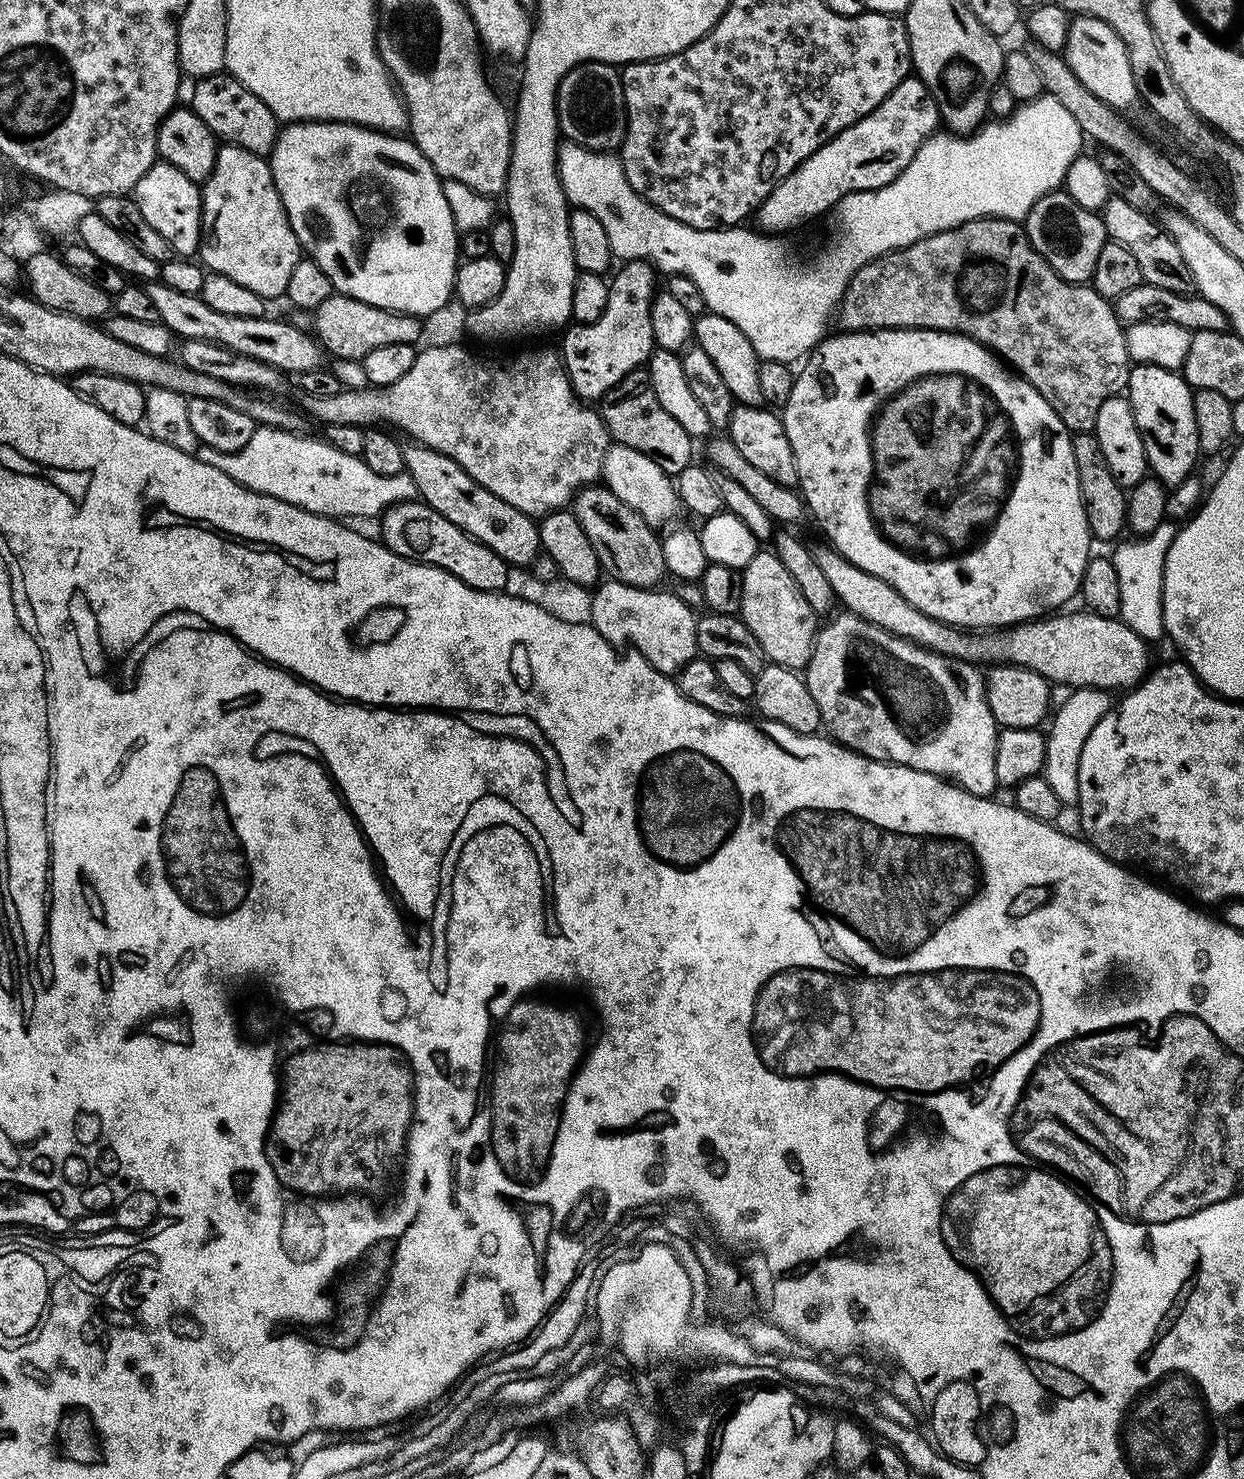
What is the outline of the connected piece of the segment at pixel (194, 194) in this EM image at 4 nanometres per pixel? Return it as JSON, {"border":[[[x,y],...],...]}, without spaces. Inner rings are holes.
{"border":[[[165,162],[153,164],[152,169],[141,178],[134,189],[134,199],[138,210],[142,210],[142,215],[146,217],[146,222],[166,238],[166,242],[172,244],[173,253],[192,254],[200,247],[200,193],[201,185],[186,176],[180,169],[174,165]]]}

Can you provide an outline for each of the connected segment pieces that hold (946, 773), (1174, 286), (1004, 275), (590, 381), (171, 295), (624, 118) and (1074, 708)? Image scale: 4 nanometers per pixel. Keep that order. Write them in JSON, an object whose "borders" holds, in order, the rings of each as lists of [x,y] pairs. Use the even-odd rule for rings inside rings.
{"borders":[[[[840,610],[840,613],[838,612],[828,620],[833,619],[825,628],[823,625],[817,631],[812,645],[812,657],[808,659],[808,666],[802,672],[804,685],[810,690],[810,698],[814,698],[814,702],[818,702],[820,723],[826,732],[828,728],[829,733],[827,732],[827,735],[835,743],[843,744],[844,747],[852,749],[853,752],[859,752],[861,756],[866,756],[869,760],[883,760],[889,764],[901,764],[919,772],[929,772],[931,776],[938,776],[942,780],[949,781],[963,788],[965,792],[975,796],[991,797],[995,793],[992,791],[997,791],[998,788],[994,774],[998,725],[994,714],[990,714],[990,706],[986,702],[984,676],[981,669],[977,665],[966,663],[965,660],[952,660],[948,656],[920,648],[917,644],[911,644],[909,640],[903,640],[878,626],[874,626],[874,622],[866,622],[850,611]]],[[[1118,194],[1112,195],[1102,210],[1104,228],[1108,231],[1108,240],[1118,242],[1118,246],[1126,246],[1130,254],[1134,254],[1138,267],[1142,269],[1145,284],[1162,286],[1162,290],[1174,290],[1183,296],[1193,291],[1190,266],[1186,266],[1186,258],[1182,258],[1182,250],[1174,242],[1174,238],[1163,227],[1160,228],[1151,220],[1148,212],[1138,210],[1126,202]]],[[[982,216],[978,220],[967,220],[964,224],[936,232],[933,236],[923,236],[910,246],[896,248],[886,253],[885,256],[879,256],[877,260],[872,260],[866,266],[862,266],[846,286],[844,296],[840,300],[840,307],[834,313],[834,320],[835,323],[841,324],[839,327],[845,332],[870,332],[878,328],[929,328],[939,332],[957,332],[963,336],[973,336],[979,344],[985,344],[987,348],[992,349],[1001,361],[1007,362],[1029,384],[1033,384],[1052,403],[1054,414],[1062,418],[1064,425],[1073,434],[1096,431],[1098,410],[1102,402],[1106,402],[1106,398],[1111,396],[1121,395],[1127,389],[1128,374],[1134,364],[1133,357],[1128,355],[1125,325],[1116,316],[1116,309],[1110,301],[1105,296],[1099,296],[1096,289],[1088,284],[1066,282],[1048,265],[1046,258],[1042,258],[1042,254],[1034,250],[1027,234],[1024,233],[1023,223],[999,216]]],[[[642,260],[627,261],[617,270],[616,277],[611,277],[602,318],[589,324],[573,323],[567,329],[569,332],[558,352],[572,389],[581,400],[599,402],[610,389],[618,386],[618,382],[622,382],[622,378],[626,378],[626,374],[647,365],[648,357],[654,351],[650,306],[658,291],[656,279],[658,276],[651,264]]],[[[160,280],[149,281],[145,288],[158,309],[159,321],[167,325],[173,335],[181,339],[205,340],[224,346],[232,352],[252,357],[286,374],[305,372],[323,363],[324,352],[319,341],[311,333],[306,330],[305,333],[288,322],[276,320],[270,316],[238,318],[236,315],[221,314],[211,310],[199,296],[171,290]]],[[[589,62],[583,66],[572,68],[562,78],[560,89],[556,92],[558,101],[558,115],[560,118],[560,127],[565,133],[585,132],[586,135],[579,137],[578,143],[582,148],[588,148],[592,152],[615,153],[619,149],[622,140],[617,136],[600,136],[604,131],[616,131],[617,134],[623,134],[628,131],[628,112],[624,108],[624,87],[620,81],[621,73],[611,64],[602,64],[599,62]]],[[[1078,688],[1072,691],[1070,698],[1066,698],[1066,702],[1062,702],[1051,713],[1050,723],[1046,728],[1046,762],[1042,775],[1046,782],[1050,782],[1054,794],[1058,794],[1061,805],[1076,804],[1078,758],[1082,754],[1082,746],[1086,746],[1090,730],[1094,730],[1094,726],[1098,726],[1098,722],[1102,722],[1105,714],[1114,707],[1112,698],[1112,692],[1104,692],[1100,688]]]]}

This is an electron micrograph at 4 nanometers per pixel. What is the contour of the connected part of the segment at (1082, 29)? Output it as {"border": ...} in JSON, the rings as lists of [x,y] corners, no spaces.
{"border":[[[1090,16],[1075,17],[1068,25],[1068,37],[1062,55],[1070,70],[1074,70],[1078,82],[1082,82],[1090,94],[1102,98],[1102,102],[1111,108],[1125,110],[1132,103],[1137,103],[1138,93],[1126,46],[1122,38],[1118,38],[1118,34],[1106,26],[1106,22]]]}

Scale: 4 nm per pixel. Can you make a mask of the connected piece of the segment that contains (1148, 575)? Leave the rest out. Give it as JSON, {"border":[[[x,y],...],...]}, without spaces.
{"border":[[[1165,522],[1149,536],[1128,538],[1115,545],[1116,553],[1111,553],[1114,570],[1118,570],[1118,587],[1122,590],[1119,619],[1130,630],[1134,630],[1143,640],[1155,642],[1164,640],[1164,567],[1166,554],[1174,542],[1178,528],[1175,523]]]}

